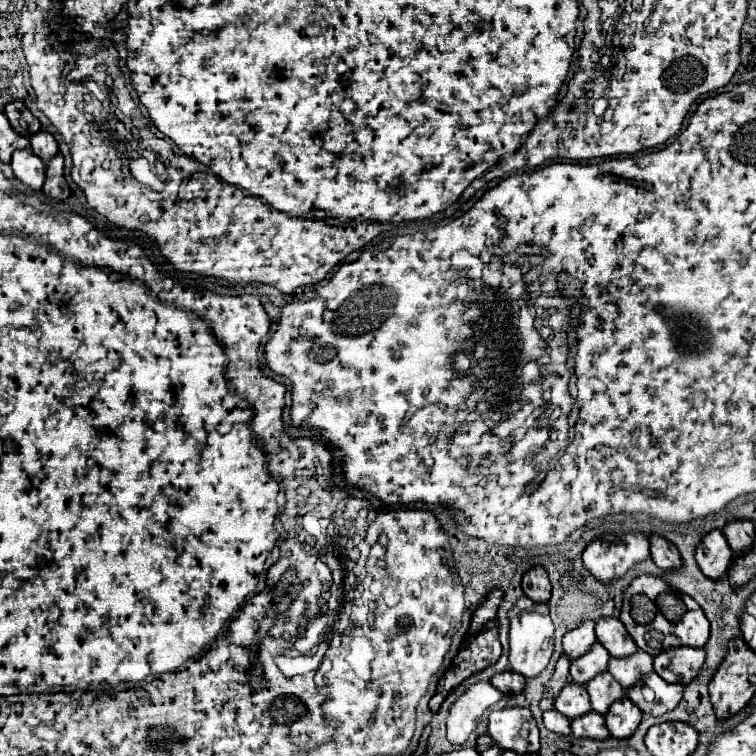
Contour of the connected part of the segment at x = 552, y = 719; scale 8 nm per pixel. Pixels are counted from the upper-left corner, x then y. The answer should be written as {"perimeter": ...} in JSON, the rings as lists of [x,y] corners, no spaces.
{"perimeter":[[[555,709],[543,713],[543,723],[553,733],[559,733],[559,735],[569,735],[571,733],[571,721],[563,713],[559,713]]]}

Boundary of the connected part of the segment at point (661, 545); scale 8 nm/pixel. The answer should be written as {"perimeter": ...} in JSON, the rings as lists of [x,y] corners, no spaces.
{"perimeter":[[[655,533],[655,535],[649,535],[649,545],[651,545],[651,557],[661,569],[679,569],[681,567],[679,551],[671,541],[667,541],[665,537]]]}

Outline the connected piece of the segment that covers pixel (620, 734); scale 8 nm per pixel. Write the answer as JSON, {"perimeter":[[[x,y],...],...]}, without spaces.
{"perimeter":[[[623,697],[611,705],[611,709],[605,715],[605,723],[613,737],[627,739],[639,727],[641,711],[639,711],[639,707],[635,707],[635,703],[631,703],[627,697]]]}

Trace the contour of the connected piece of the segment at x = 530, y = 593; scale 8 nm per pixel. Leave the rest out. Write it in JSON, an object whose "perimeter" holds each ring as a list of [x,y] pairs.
{"perimeter":[[[533,567],[523,575],[521,587],[525,591],[525,595],[533,601],[549,601],[551,597],[551,583],[547,577],[547,571],[543,567]]]}

